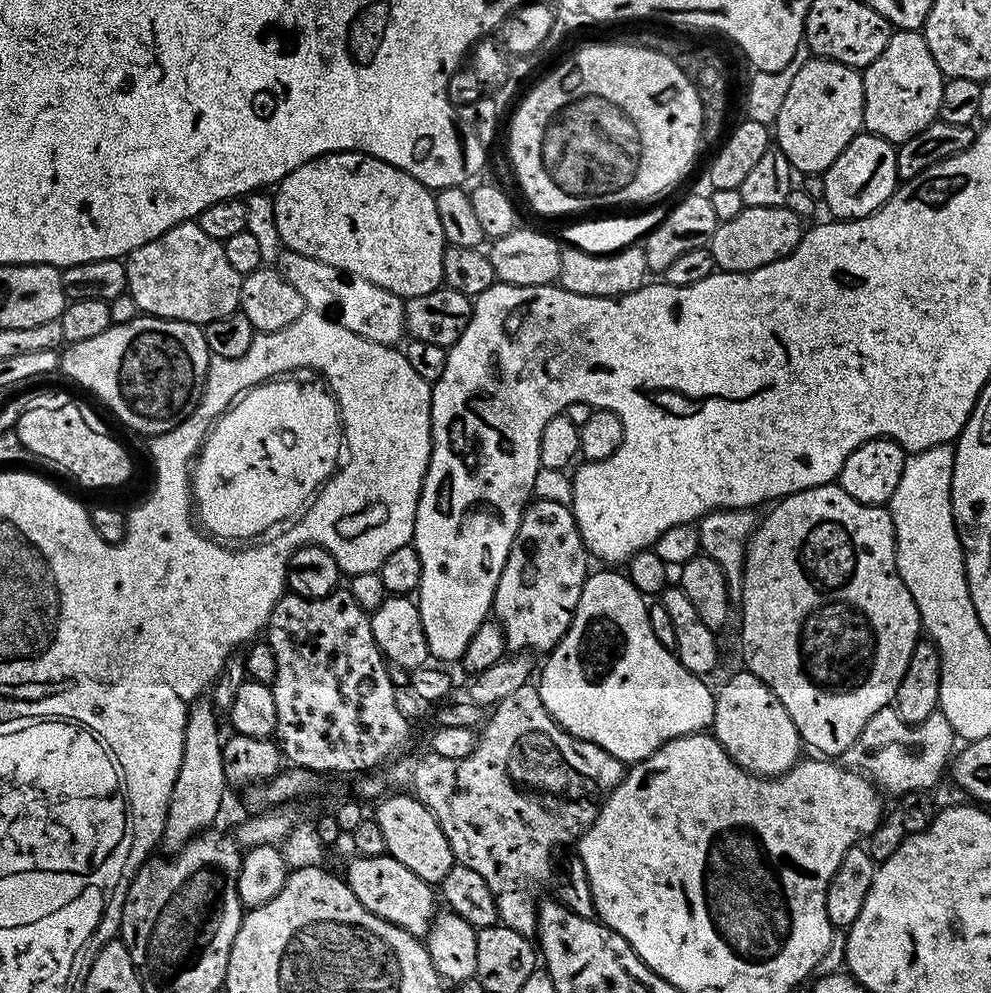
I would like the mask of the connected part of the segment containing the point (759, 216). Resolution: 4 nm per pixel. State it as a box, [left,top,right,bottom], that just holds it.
[710,207,802,274]

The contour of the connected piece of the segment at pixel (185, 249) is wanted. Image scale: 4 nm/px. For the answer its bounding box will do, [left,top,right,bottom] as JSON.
[127,222,244,326]

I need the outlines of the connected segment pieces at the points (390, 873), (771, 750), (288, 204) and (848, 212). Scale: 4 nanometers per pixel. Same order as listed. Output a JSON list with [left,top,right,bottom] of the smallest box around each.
[[346,854,438,938],[714,674,801,778],[276,152,446,296],[822,134,902,222]]

